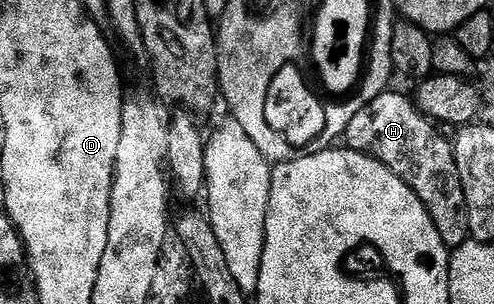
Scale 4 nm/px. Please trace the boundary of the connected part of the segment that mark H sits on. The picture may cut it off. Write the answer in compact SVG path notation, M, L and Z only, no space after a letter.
M390 88L375 96L367 108L362 108L349 121L343 135L344 145L391 168L423 200L431 220L439 228L439 236L443 236L443 244L450 248L461 246L470 241L467 196L463 196L463 180L455 164L452 141L441 133L433 119L421 113L410 95L408 98L396 94L395 90Z

